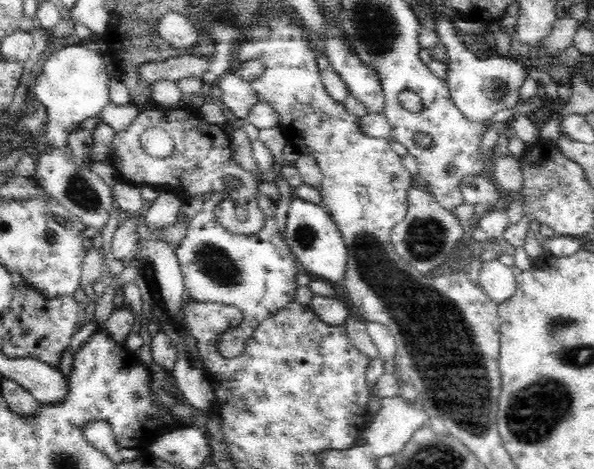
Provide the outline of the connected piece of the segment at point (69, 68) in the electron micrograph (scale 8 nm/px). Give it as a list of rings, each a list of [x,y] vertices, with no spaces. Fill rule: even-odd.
[[[61,44],[47,55],[32,90],[35,98],[46,108],[46,145],[71,152],[67,138],[74,125],[99,115],[109,104],[109,80],[113,71],[106,69],[104,61],[101,55],[83,44]]]

